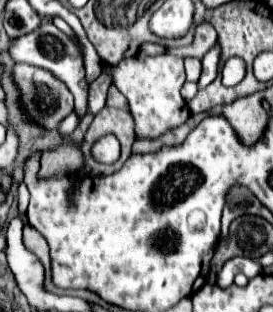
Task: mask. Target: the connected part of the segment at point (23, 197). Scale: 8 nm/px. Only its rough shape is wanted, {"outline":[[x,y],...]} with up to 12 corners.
{"outline":[[23,182],[18,186],[18,212],[26,214],[30,194]]}

